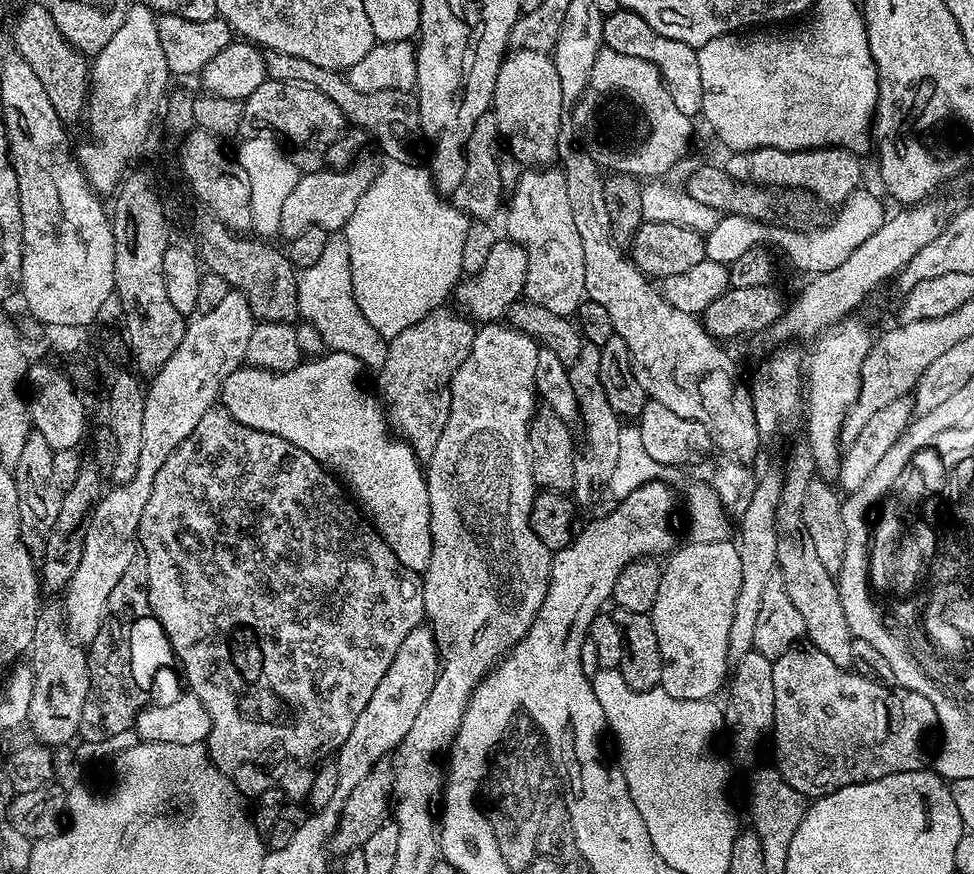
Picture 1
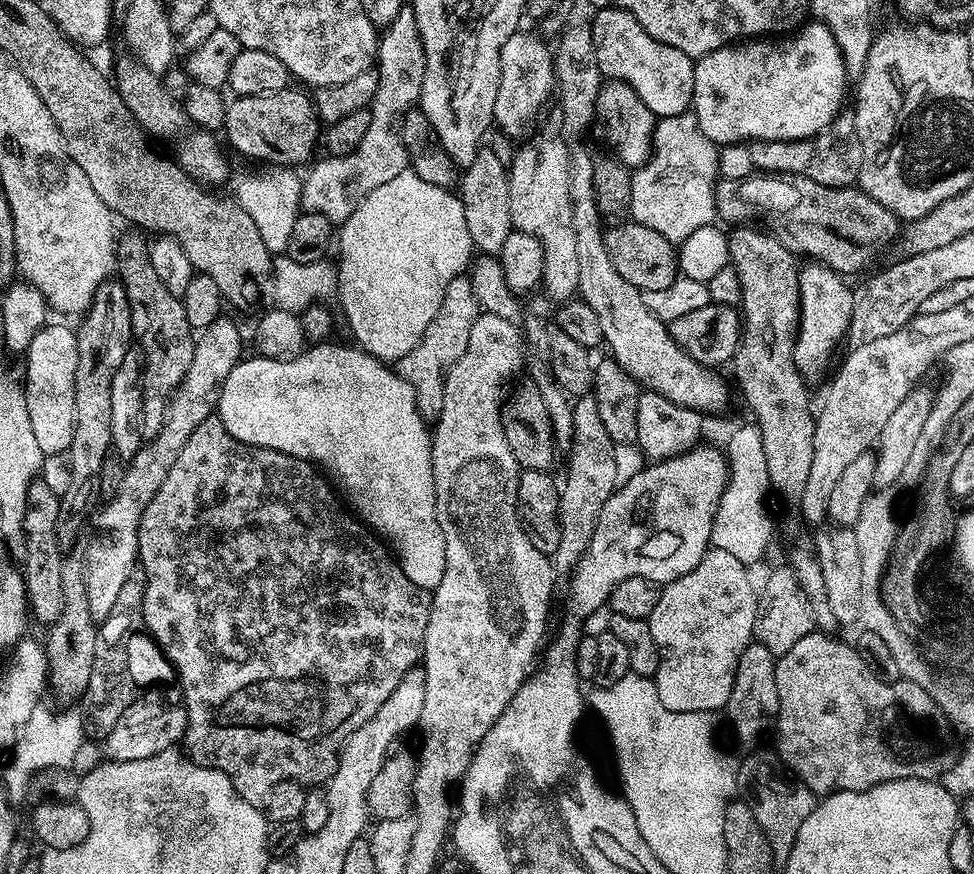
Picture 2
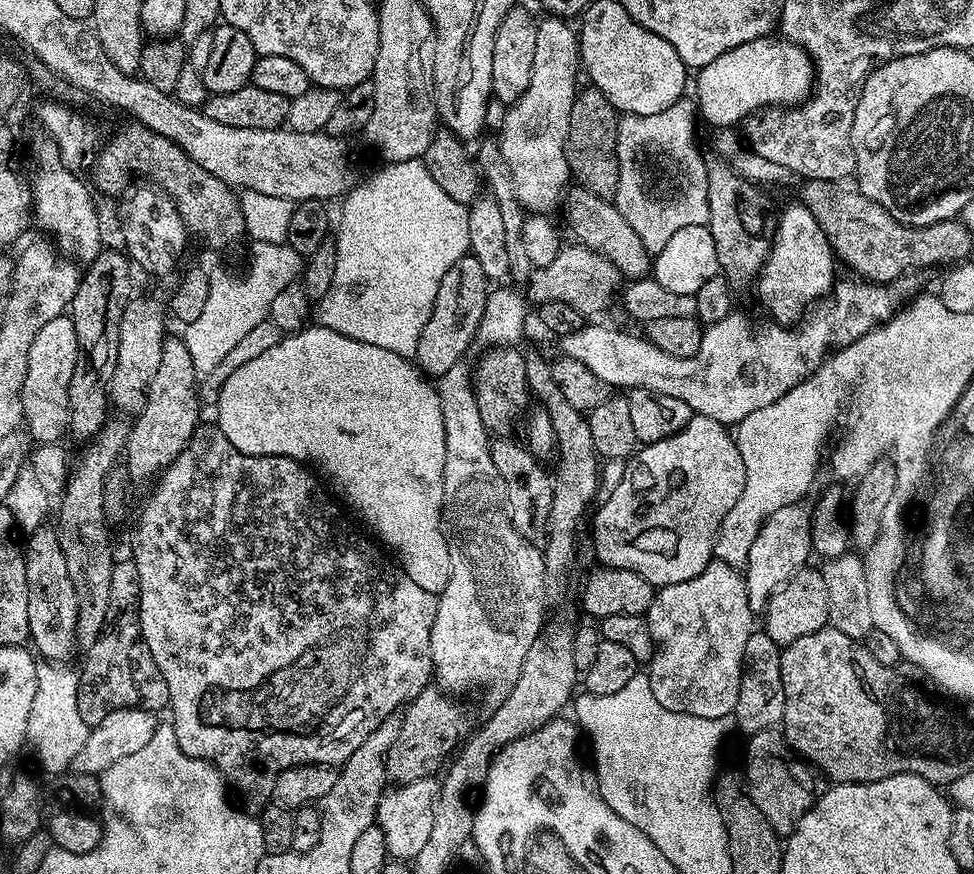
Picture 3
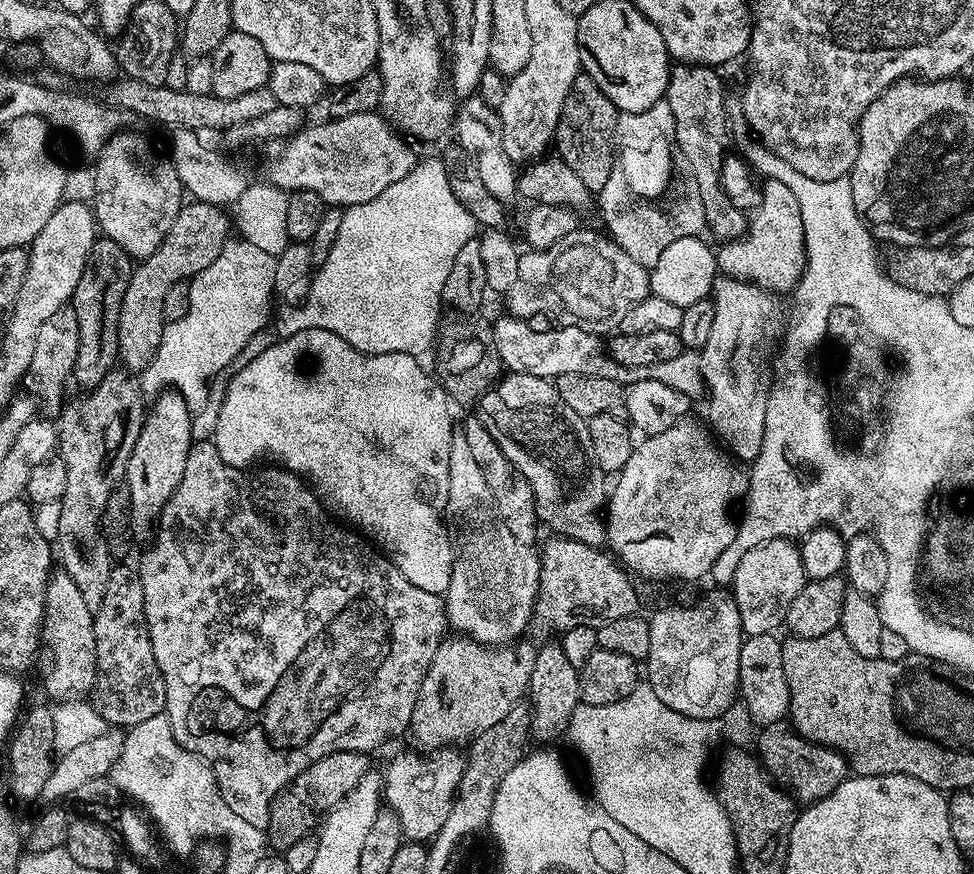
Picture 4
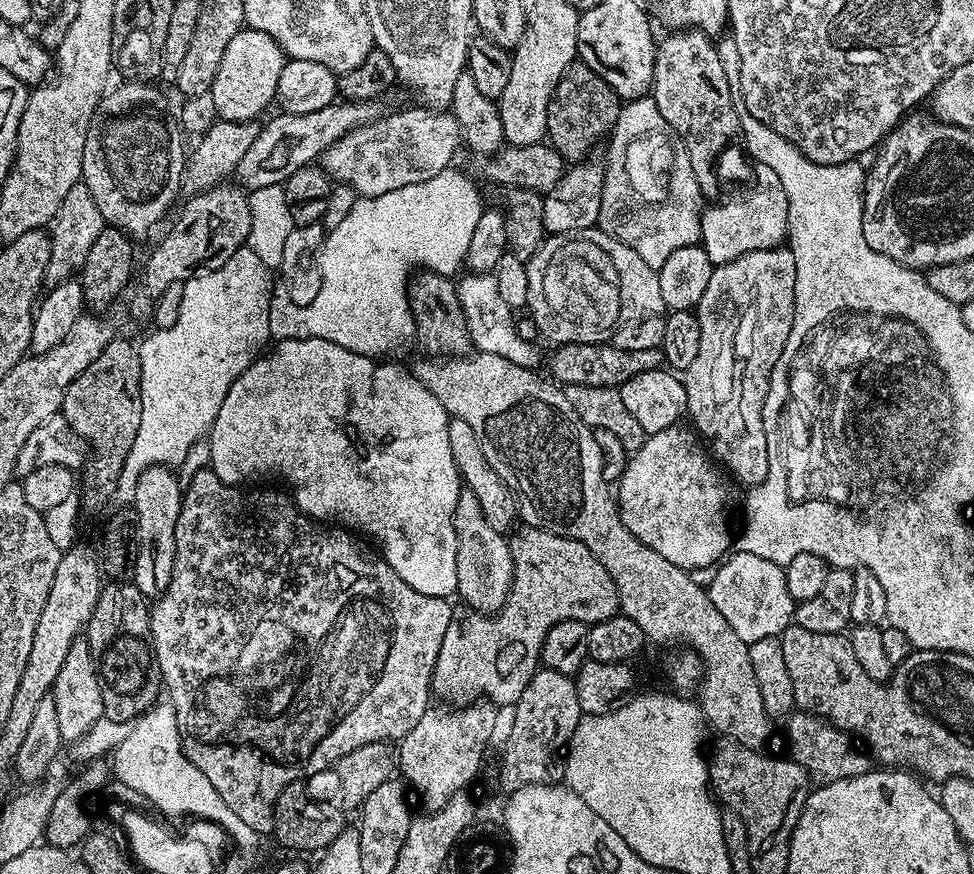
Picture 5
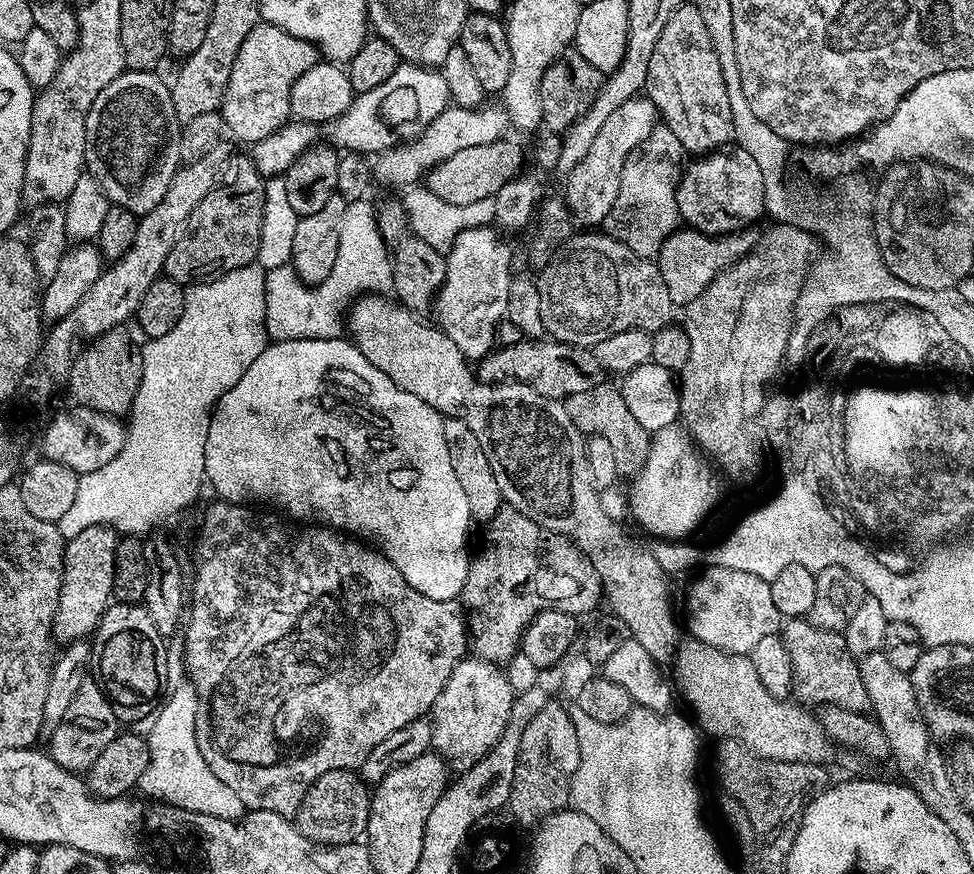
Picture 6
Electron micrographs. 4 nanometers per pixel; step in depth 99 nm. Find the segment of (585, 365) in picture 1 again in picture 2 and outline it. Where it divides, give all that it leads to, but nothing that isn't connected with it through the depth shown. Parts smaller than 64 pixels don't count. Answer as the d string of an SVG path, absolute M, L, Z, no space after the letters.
M595 396L577 397L573 403L573 436L568 449L568 472L562 482L560 491L560 537L558 550L550 553L553 573L557 577L567 577L575 572L578 562L594 538L594 526L598 526L598 514L602 506L612 497L617 486L616 461L614 460L615 444L602 424L598 413Z

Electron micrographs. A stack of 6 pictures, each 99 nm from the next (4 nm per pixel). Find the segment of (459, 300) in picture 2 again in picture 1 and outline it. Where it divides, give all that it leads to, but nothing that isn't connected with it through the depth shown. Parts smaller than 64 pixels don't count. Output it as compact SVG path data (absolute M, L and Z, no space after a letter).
M444 311L433 312L393 338L388 344L384 365L378 370L378 396L386 409L391 431L409 444L420 458L431 458L438 446L438 438L446 430L452 379L458 366L466 362L476 337L477 325L471 319L460 314L451 316Z

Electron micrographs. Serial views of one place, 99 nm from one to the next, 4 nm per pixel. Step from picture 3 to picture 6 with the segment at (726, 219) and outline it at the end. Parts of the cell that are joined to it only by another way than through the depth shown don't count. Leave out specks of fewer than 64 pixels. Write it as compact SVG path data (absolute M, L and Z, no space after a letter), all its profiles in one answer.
M692 2L678 6L678 10L666 18L666 26L662 26L658 42L654 42L654 54L650 54L644 92L656 107L663 127L669 128L674 138L682 142L685 153L707 154L733 143L734 114L730 114L722 66L702 15Z

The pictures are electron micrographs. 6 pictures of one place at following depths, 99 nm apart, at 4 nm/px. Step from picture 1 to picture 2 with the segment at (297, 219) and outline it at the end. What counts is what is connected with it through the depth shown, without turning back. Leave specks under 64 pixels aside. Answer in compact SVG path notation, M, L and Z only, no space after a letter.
M406 6L394 22L387 24L379 33L375 63L380 85L370 105L370 127L354 151L344 156L325 155L324 160L317 159L307 169L309 172L303 173L299 207L305 212L317 212L343 222L370 193L378 190L378 186L409 171L410 157L402 129L408 112L419 105L422 78L426 74L426 54L411 7Z

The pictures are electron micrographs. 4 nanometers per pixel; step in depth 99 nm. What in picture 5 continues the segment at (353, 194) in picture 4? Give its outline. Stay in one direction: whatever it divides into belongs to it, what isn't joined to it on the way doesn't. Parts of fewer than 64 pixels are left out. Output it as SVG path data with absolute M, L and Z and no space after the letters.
M415 107L381 115L371 124L350 130L324 151L319 167L333 181L349 184L360 198L390 194L390 190L402 190L402 186L442 174L453 163L456 147L461 147L459 123L451 111Z

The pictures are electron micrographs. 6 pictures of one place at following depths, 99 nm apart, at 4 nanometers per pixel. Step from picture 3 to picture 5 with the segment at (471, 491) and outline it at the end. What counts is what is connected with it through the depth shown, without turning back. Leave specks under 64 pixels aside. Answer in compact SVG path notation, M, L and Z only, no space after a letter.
M461 491L454 510L454 530L458 538L456 592L463 603L480 612L495 614L504 607L512 590L512 546L505 533L494 530L473 492Z

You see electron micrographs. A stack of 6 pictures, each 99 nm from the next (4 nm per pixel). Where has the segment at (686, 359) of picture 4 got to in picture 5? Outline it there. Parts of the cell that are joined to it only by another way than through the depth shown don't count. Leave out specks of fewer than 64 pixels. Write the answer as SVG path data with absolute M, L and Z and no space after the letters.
M478 272L461 275L456 285L458 302L462 306L462 314L466 318L468 336L472 339L472 348L477 352L498 354L498 358L506 358L523 368L535 369L540 360L540 344L526 341L518 334L513 309L498 294L498 282L495 275Z

